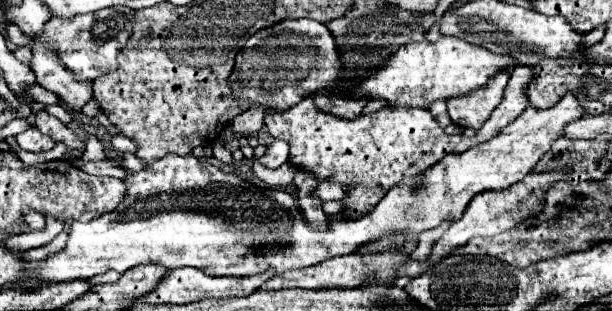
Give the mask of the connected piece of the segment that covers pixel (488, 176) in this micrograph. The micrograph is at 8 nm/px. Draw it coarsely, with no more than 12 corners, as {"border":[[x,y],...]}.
{"border":[[573,94],[391,188],[359,220],[195,158],[29,264],[71,282],[137,264],[283,274],[457,220],[585,116]]}

